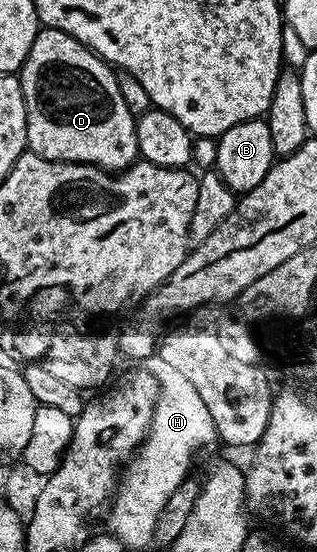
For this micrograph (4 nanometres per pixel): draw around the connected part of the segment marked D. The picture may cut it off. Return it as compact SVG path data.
M41 28L18 74L26 103L27 148L47 161L72 161L75 165L98 165L101 169L127 169L137 160L136 118L126 111L122 91L118 91L113 66L60 29Z

